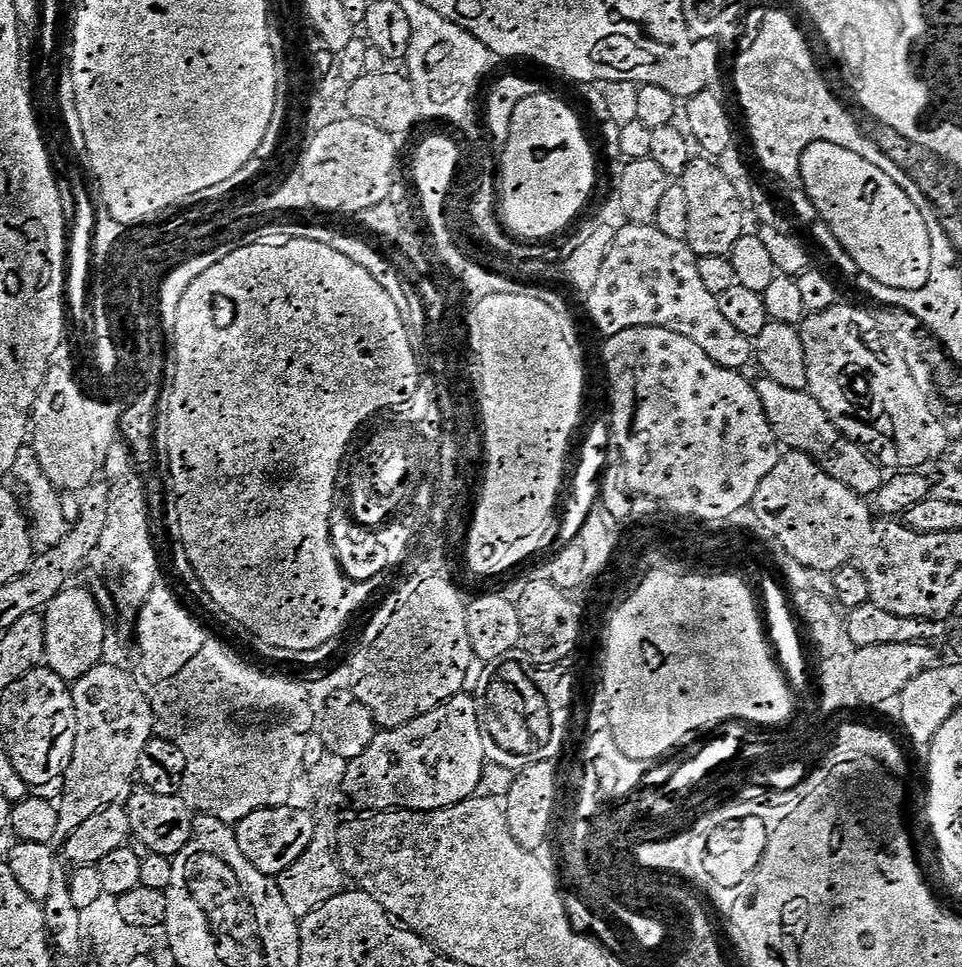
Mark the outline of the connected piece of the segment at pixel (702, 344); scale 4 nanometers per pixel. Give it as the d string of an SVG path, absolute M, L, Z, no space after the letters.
M621 223L616 228L616 237L608 248L606 258L598 270L598 278L592 289L586 293L588 300L588 316L592 324L604 338L614 334L622 334L622 330L631 328L661 328L674 334L682 334L682 338L690 338L710 362L731 372L740 372L754 360L753 337L741 332L725 318L722 310L718 310L718 298L706 290L698 275L698 258L690 250L687 240L670 238L662 234L655 224Z

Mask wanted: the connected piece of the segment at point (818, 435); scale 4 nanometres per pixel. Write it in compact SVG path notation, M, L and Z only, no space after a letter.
M767 378L757 379L754 384L758 398L764 407L768 425L776 433L777 441L787 446L791 451L806 454L815 460L818 467L826 470L830 478L842 482L850 490L854 490L865 498L875 497L877 490L884 485L886 479L885 469L879 460L863 448L848 440L834 426L832 419L818 406L812 393L807 390L790 390L790 386L778 386L778 382Z

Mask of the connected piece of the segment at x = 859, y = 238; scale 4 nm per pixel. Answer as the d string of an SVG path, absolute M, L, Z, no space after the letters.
M814 142L802 154L800 179L802 188L808 191L809 197L807 196L807 199L812 207L816 209L817 217L827 224L829 232L835 234L836 241L842 245L845 253L850 257L851 263L855 264L859 271L864 272L870 278L874 278L880 284L898 290L922 290L922 286L926 286L926 282L930 278L930 234L926 230L926 222L922 222L921 205L913 202L911 195L905 189L899 188L882 170L878 170L878 166L866 162L866 158L862 158L859 152L851 147L843 144L831 144L830 142Z

